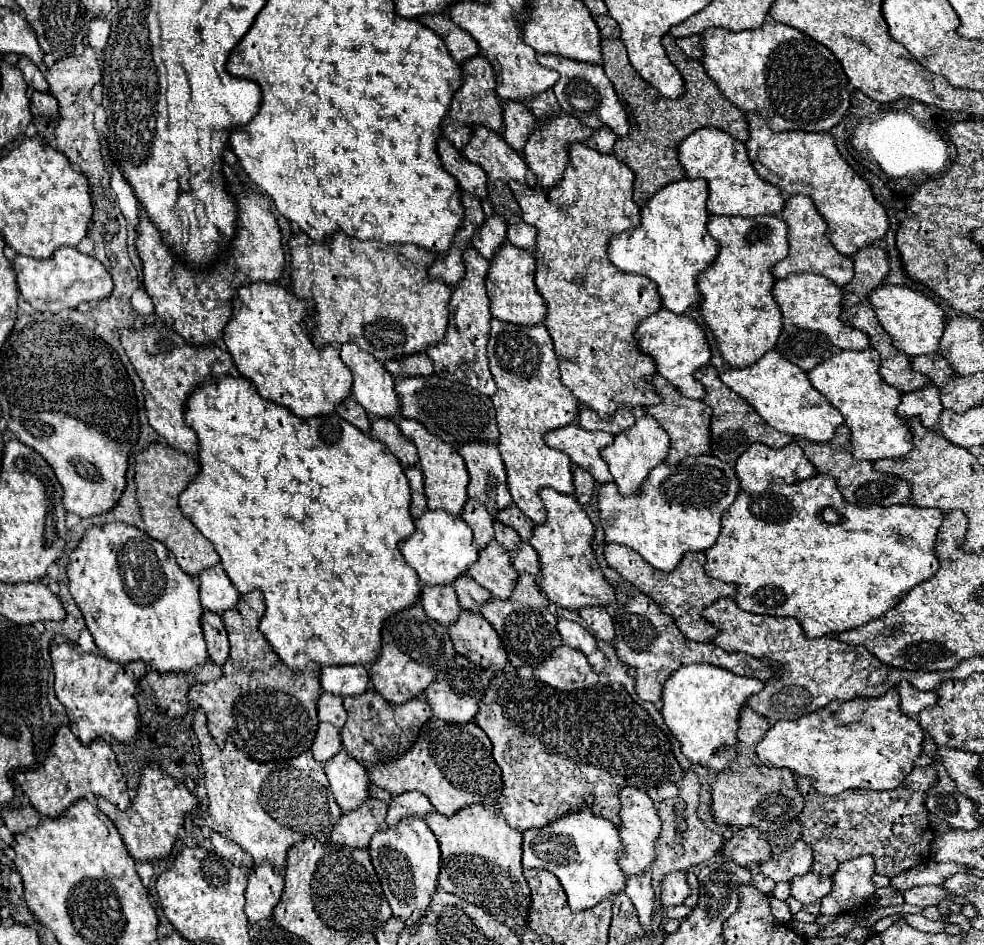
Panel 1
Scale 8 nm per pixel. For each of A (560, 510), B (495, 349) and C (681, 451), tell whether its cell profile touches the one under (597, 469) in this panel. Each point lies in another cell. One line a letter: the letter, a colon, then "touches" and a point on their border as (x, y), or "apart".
A: apart
B: touches (556, 448)
C: apart

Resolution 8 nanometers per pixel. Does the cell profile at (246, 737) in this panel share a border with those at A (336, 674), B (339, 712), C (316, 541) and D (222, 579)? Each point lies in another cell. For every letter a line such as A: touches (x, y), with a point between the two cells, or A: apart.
A: touches (319, 680)
B: touches (316, 707)
C: touches (268, 640)
D: touches (233, 608)

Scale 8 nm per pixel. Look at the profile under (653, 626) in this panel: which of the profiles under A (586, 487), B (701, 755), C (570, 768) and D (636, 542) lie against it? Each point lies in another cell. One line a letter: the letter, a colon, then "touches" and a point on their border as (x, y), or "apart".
A: apart
B: touches (712, 665)
C: touches (633, 675)
D: apart

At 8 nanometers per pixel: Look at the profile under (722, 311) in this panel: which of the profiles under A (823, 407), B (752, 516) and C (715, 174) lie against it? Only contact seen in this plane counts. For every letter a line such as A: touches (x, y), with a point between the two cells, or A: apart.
A: touches (754, 362)
B: apart
C: touches (743, 215)

